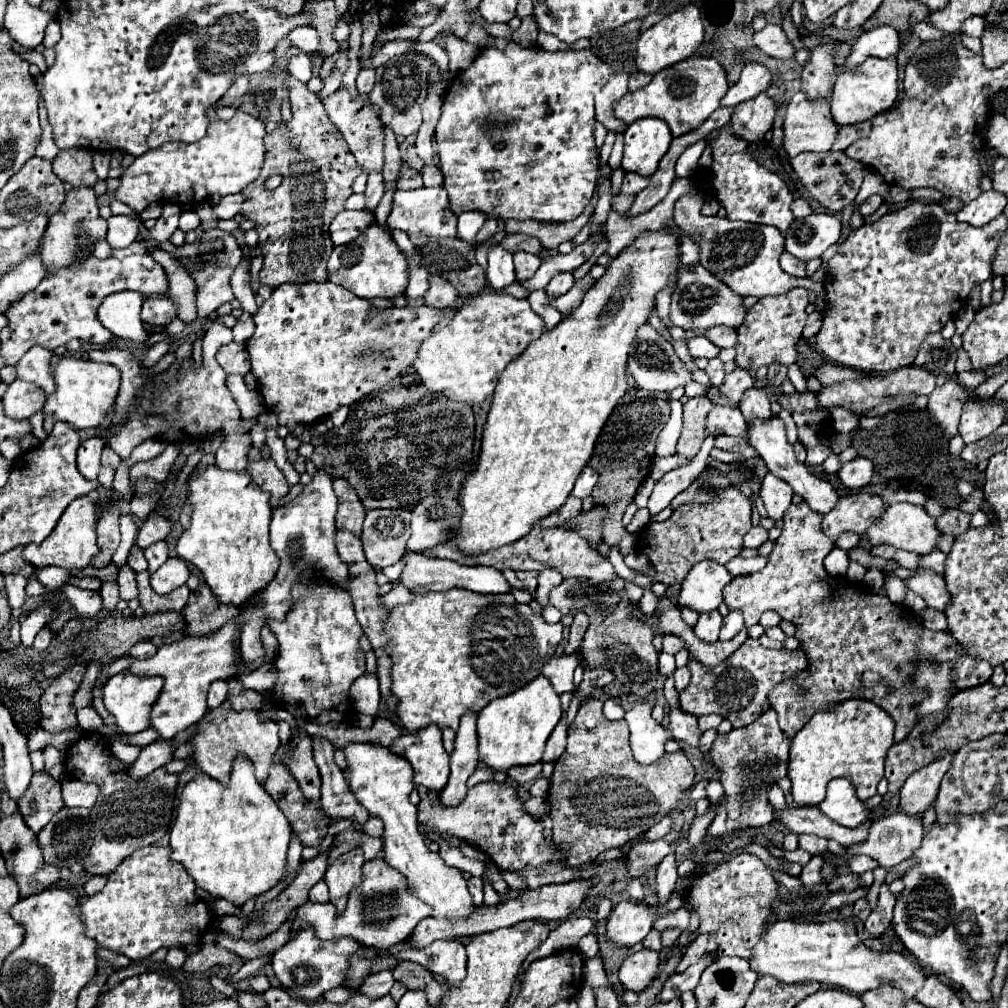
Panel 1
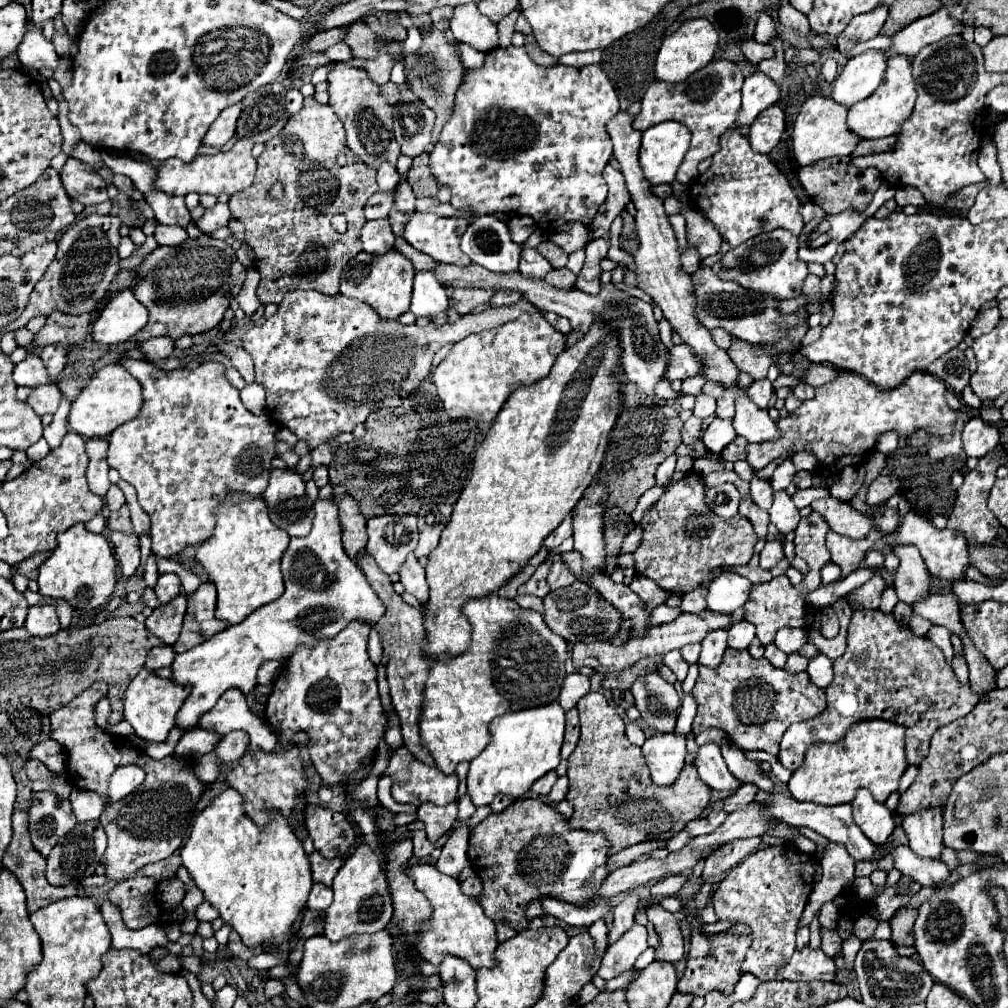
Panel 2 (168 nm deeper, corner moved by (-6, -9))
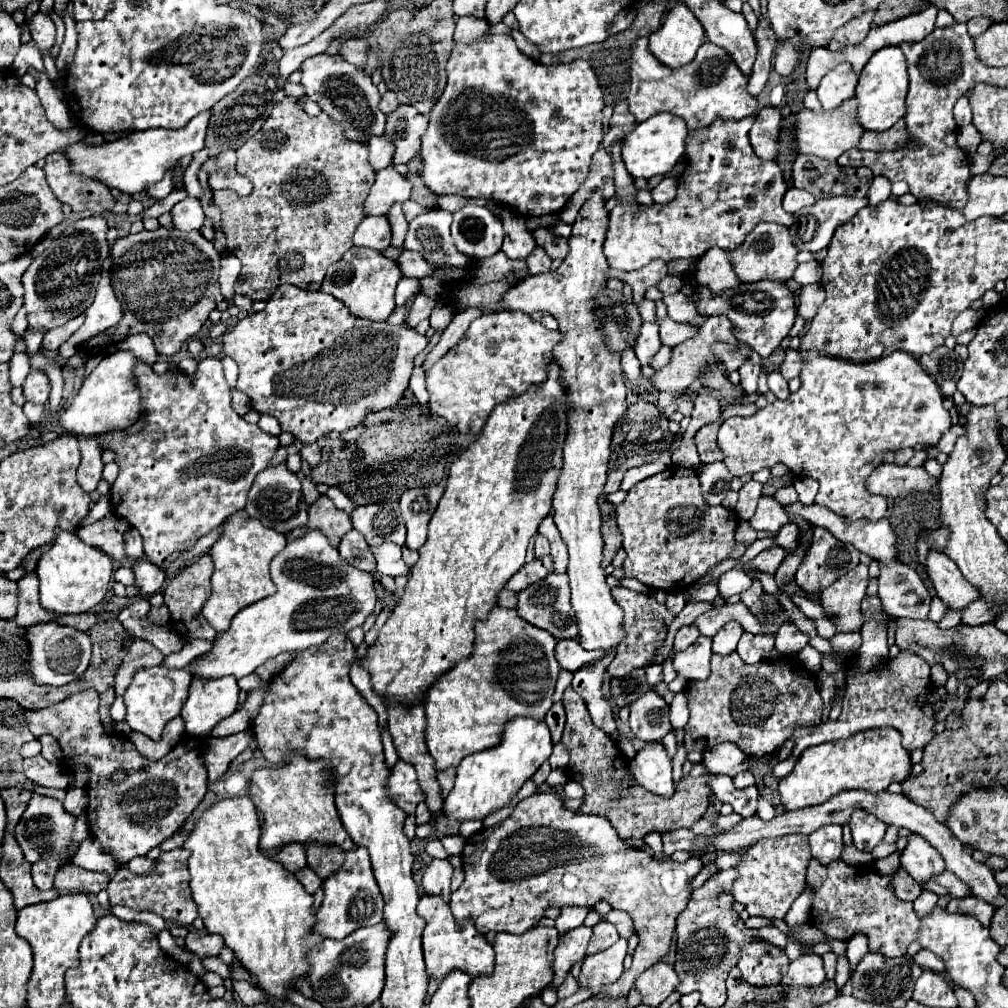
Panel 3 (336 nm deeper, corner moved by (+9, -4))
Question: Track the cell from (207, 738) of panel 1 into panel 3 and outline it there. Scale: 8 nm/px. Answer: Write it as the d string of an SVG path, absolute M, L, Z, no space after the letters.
M293 752L291 760L283 766L257 768L251 776L249 796L255 808L263 814L261 842L263 850L283 846L289 842L321 842L321 844L339 844L343 850L355 848L347 830L341 824L339 812L335 808L333 790L327 784L325 762L309 762L309 758Z

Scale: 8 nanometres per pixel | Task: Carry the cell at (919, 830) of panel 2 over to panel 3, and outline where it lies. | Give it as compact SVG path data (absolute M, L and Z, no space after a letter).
M919 834L907 836L907 846L901 852L901 866L919 882L927 882L933 874L945 870L945 862L933 846Z

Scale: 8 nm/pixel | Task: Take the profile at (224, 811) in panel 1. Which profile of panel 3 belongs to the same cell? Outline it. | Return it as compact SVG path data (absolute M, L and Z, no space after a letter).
M247 796L223 798L201 814L181 848L191 852L189 886L207 932L223 936L225 944L237 954L243 968L247 968L257 978L261 990L265 990L269 996L283 998L285 990L291 988L293 980L307 974L309 964L305 960L305 954L313 950L323 938L311 932L315 924L315 912L311 910L313 896L303 890L301 882L295 878L293 872L285 870L281 862L275 862L261 852L259 832L259 816Z

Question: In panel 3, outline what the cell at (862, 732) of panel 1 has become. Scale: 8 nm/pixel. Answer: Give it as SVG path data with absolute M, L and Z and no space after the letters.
M895 728L863 730L845 740L809 746L797 760L791 774L779 780L779 796L785 810L799 810L827 802L843 790L887 790L891 782L903 782L911 774L909 752L901 746L901 734Z

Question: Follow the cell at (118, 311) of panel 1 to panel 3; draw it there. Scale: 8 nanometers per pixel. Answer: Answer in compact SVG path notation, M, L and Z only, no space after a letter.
M110 257L103 261L99 282L97 282L95 300L85 310L83 326L65 344L61 344L61 348L59 348L59 356L61 358L71 358L85 340L101 334L103 330L115 326L121 320L121 314L123 314L121 302L117 302L117 296L115 296L111 285L111 263Z

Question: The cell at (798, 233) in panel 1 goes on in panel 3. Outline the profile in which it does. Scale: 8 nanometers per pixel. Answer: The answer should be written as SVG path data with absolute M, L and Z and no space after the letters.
M835 196L817 200L813 206L801 208L793 214L795 222L789 226L789 234L797 250L819 252L829 246L833 230L853 218L859 208L867 206L867 198Z

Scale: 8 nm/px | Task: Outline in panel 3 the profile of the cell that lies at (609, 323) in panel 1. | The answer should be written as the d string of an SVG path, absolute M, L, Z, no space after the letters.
M551 360L547 364L547 378L545 382L541 384L533 384L527 392L523 392L521 396L513 396L513 398L507 398L505 402L501 402L499 406L493 408L489 420L485 422L481 434L477 436L475 442L469 444L469 448L465 452L459 454L459 458L451 464L451 470L449 470L449 480L447 480L447 488L439 500L439 506L429 522L429 536L427 536L427 542L419 548L419 560L417 564L411 568L411 576L409 576L409 582L405 586L405 592L401 596L401 600L397 602L397 608L393 610L393 614L389 616L389 620L385 622L385 626L379 630L379 638L377 642L367 650L367 656L365 656L365 668L369 670L371 674L371 682L373 682L373 688L379 696L383 698L395 698L397 702L403 702L403 704L409 704L409 702L419 702L425 694L425 690L443 674L447 672L455 662L467 658L473 650L473 622L475 620L481 620L481 618L487 618L489 610L495 606L495 600L497 600L497 594L499 590L505 586L505 582L525 564L525 552L527 552L527 546L529 546L529 540L537 534L537 528L541 524L541 520L551 512L551 500L553 500L553 492L557 488L557 478L559 478L559 472L561 472L561 464L563 464L563 454L561 454L561 448L563 448L563 442L565 442L565 436L567 436L567 418L569 418L569 400L567 400L567 390L563 386L563 378L561 378L561 366Z

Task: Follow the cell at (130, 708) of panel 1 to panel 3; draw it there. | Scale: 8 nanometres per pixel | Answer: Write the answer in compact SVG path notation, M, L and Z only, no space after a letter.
M153 666L153 668L139 668L133 674L133 680L129 688L123 694L125 706L127 706L127 716L125 722L131 726L131 730L141 732L153 740L159 740L163 726L179 716L183 702L187 700L189 684L191 684L191 674L187 670L167 670L163 666Z

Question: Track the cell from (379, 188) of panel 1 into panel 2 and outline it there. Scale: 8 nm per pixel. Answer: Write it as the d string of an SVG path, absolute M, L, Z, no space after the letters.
M382 163L378 167L378 189L380 191L388 191L392 187L396 187L400 181L400 175L396 171L396 165L392 163Z

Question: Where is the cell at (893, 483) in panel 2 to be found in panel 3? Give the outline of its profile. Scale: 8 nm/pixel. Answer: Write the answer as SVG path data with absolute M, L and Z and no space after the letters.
M881 464L873 470L867 478L869 494L879 496L905 496L909 490L929 490L937 480L931 478L925 468L911 468L911 466L895 466L895 464Z

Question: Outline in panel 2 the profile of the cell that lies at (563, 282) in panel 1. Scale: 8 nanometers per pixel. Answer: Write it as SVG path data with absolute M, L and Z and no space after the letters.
M562 267L562 269L550 269L544 279L546 279L546 283L552 283L554 287L572 289L572 281L576 281L576 275L570 269Z

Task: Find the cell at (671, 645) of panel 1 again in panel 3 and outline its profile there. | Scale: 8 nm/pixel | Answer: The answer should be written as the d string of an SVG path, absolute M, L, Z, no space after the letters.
M693 624L681 626L677 630L677 634L675 634L675 640L673 640L673 654L679 652L679 650L685 650L687 646L691 646L697 640L697 636L699 636L699 632L697 632L697 628Z

